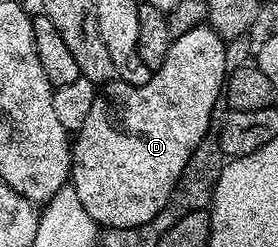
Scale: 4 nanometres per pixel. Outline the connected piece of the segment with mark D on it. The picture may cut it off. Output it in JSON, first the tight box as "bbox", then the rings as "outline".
{"bbox":[70,27,228,229],"outline":[[[210,27],[186,31],[186,35],[173,40],[166,63],[153,72],[145,85],[128,85],[117,79],[97,92],[94,107],[90,107],[90,115],[86,115],[86,123],[82,123],[74,137],[70,178],[70,184],[78,191],[78,200],[97,226],[109,229],[138,227],[162,211],[191,153],[209,136],[212,108],[216,100],[221,100],[228,73],[225,44],[224,38]]]}

